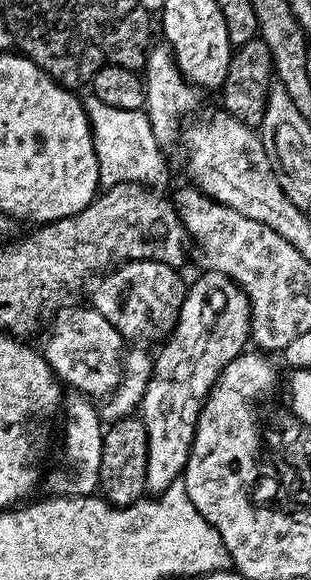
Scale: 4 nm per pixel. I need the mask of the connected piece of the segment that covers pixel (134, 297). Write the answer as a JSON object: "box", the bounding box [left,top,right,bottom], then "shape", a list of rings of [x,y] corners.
{"box":[90,260,185,341],"shape":[[[128,260],[112,267],[94,281],[90,307],[93,307],[128,341],[147,340],[158,332],[170,333],[179,319],[179,307],[183,305],[185,283],[176,269],[152,260]]]}

